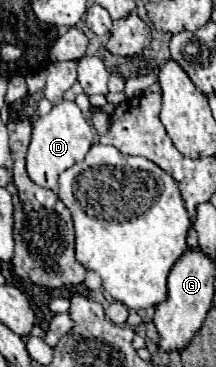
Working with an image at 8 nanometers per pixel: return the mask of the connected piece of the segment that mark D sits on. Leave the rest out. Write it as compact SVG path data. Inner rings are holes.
M61 102L51 108L49 114L35 118L33 138L27 152L27 172L29 178L43 186L57 190L57 178L61 172L83 160L93 144L93 128L85 120L81 108L75 102Z

